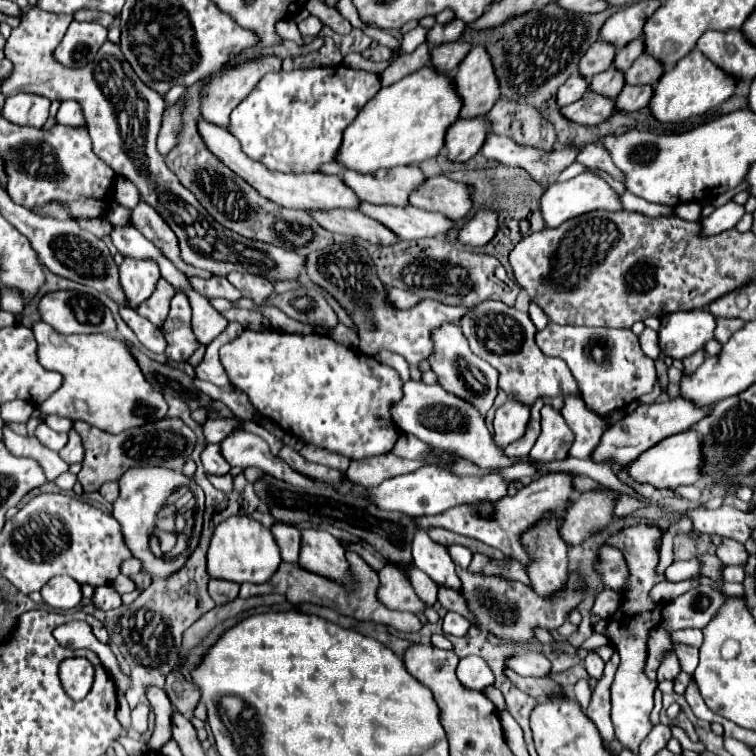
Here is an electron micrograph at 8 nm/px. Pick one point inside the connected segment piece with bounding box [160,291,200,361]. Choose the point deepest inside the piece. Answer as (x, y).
(177, 330)

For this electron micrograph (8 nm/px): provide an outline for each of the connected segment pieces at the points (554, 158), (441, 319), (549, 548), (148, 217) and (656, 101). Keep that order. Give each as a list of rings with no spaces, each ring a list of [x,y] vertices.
[[[492,131],[484,139],[480,153],[486,159],[496,159],[504,165],[524,167],[542,187],[546,187],[548,181],[554,175],[558,175],[562,169],[566,169],[576,157],[574,147],[564,147],[556,153],[554,151],[544,153],[544,151],[538,151],[538,149],[532,149],[532,147],[520,147],[512,139],[496,135]]]
[[[352,241],[310,253],[306,259],[306,273],[314,283],[324,287],[330,295],[334,295],[336,301],[340,301],[344,309],[352,313],[352,319],[358,327],[362,353],[376,355],[382,349],[388,349],[400,353],[412,369],[432,355],[432,329],[438,329],[444,323],[460,323],[460,317],[468,313],[468,307],[452,307],[434,299],[424,299],[420,305],[408,311],[392,309],[384,301],[386,291],[376,275],[372,259],[362,245],[356,245]]]
[[[558,521],[536,525],[524,533],[524,545],[536,553],[536,561],[526,565],[532,589],[540,595],[552,595],[554,589],[560,589],[568,573],[568,547],[558,537]]]
[[[144,201],[138,203],[138,207],[132,211],[132,219],[134,219],[134,227],[148,237],[180,271],[184,271],[188,277],[208,277],[208,271],[196,269],[192,265],[184,265],[184,261],[180,261],[180,247],[178,247],[178,239],[166,225],[166,221]]]
[[[696,49],[684,59],[680,59],[672,69],[664,71],[660,81],[654,85],[654,95],[648,107],[652,117],[660,123],[682,123],[726,101],[730,95],[734,95],[734,87],[736,81]]]

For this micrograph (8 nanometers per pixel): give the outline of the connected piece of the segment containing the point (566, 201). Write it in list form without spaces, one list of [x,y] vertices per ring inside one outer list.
[[[580,173],[574,179],[562,181],[562,183],[552,183],[546,193],[542,195],[542,217],[546,227],[558,227],[564,221],[578,217],[582,213],[588,211],[596,211],[596,209],[604,209],[604,211],[620,211],[624,209],[620,195],[598,175],[594,173]]]

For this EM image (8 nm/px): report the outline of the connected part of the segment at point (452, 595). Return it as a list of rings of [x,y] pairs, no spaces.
[[[438,589],[438,603],[440,603],[446,611],[462,613],[462,615],[468,617],[472,623],[476,623],[474,613],[470,613],[468,605],[464,603],[464,599],[462,599],[462,595],[460,595],[458,591],[452,591],[452,589]]]

